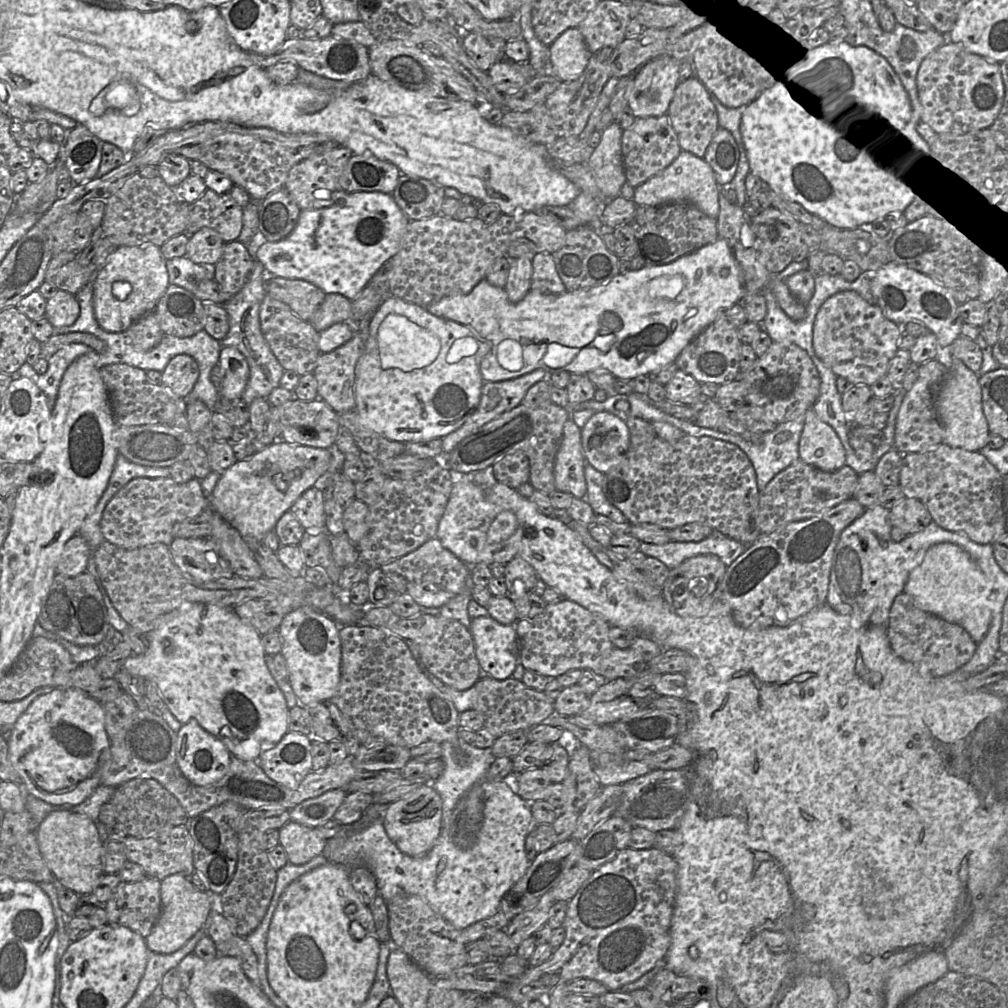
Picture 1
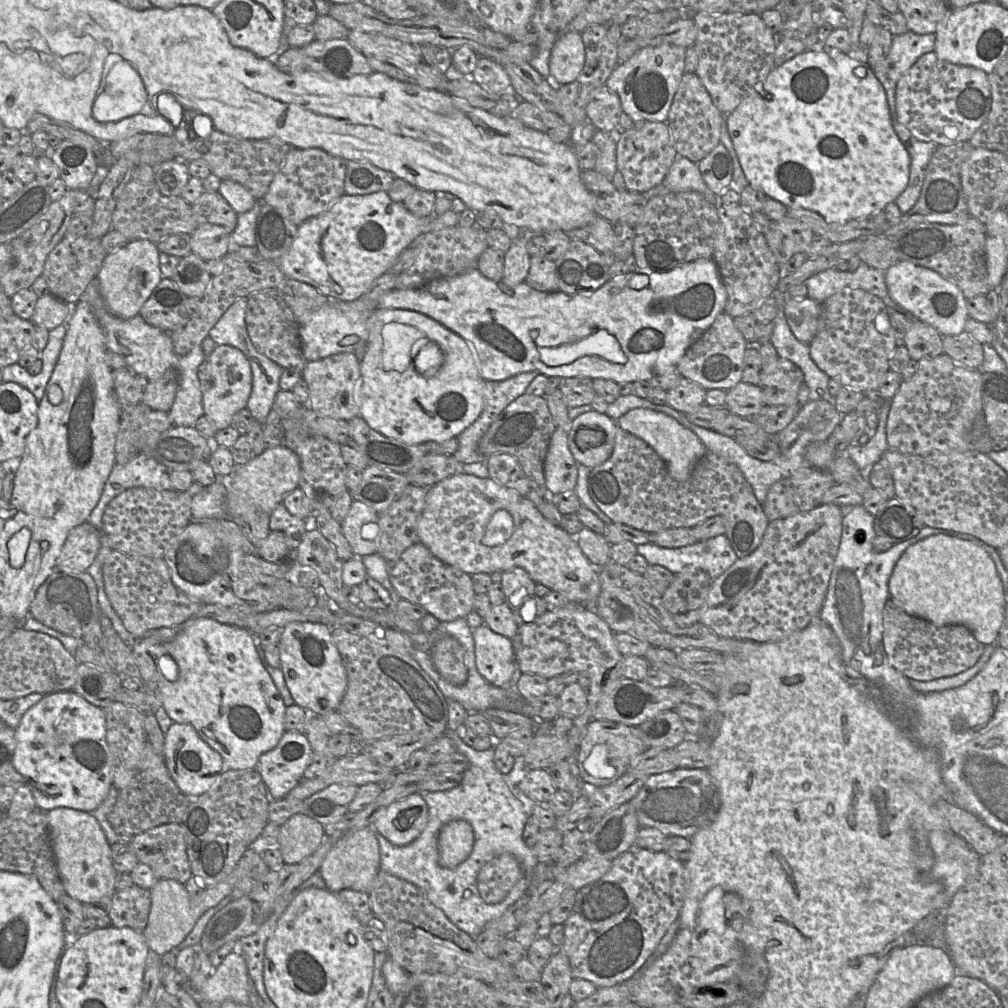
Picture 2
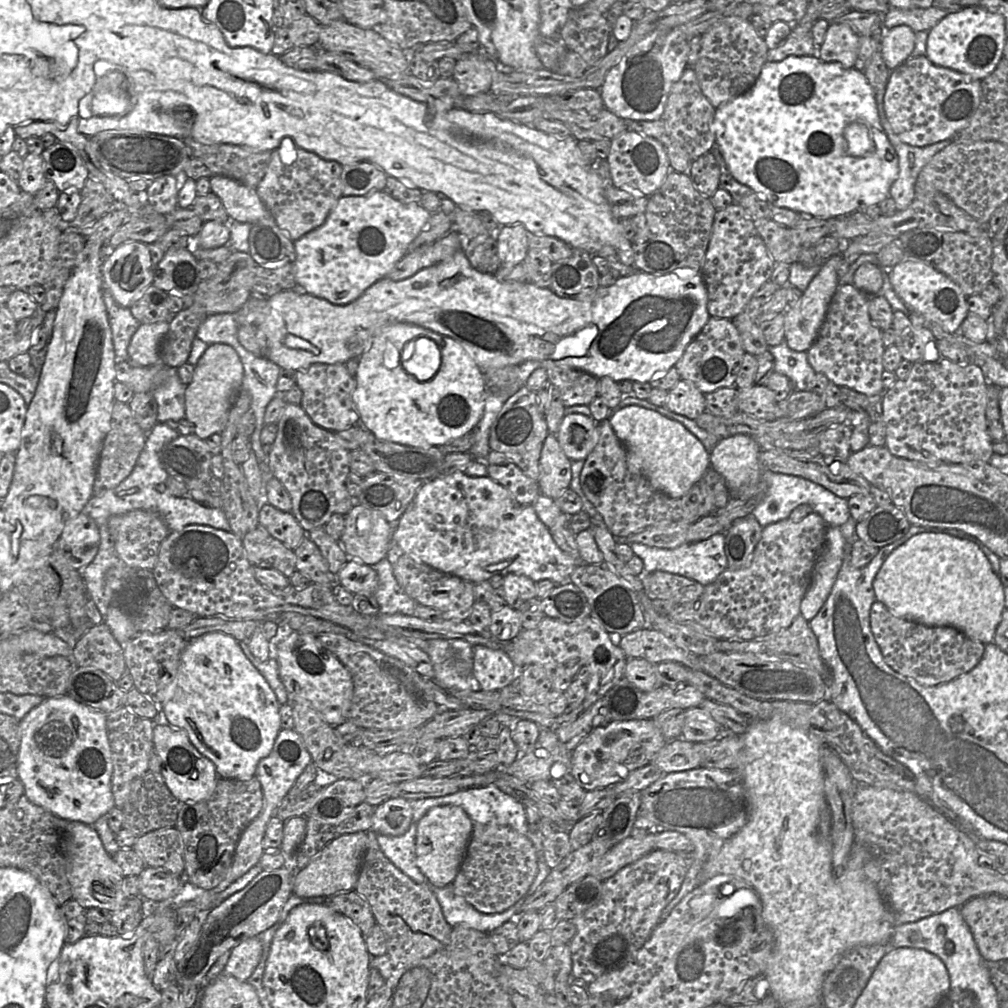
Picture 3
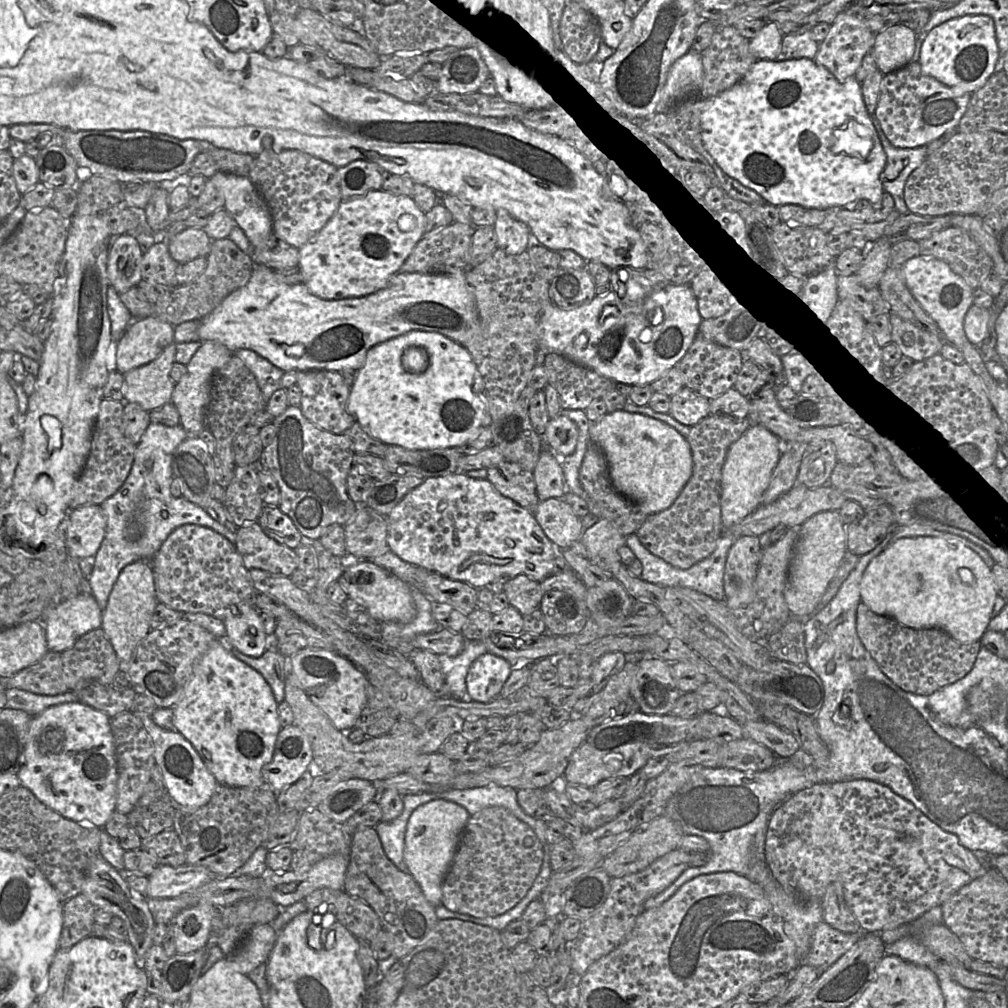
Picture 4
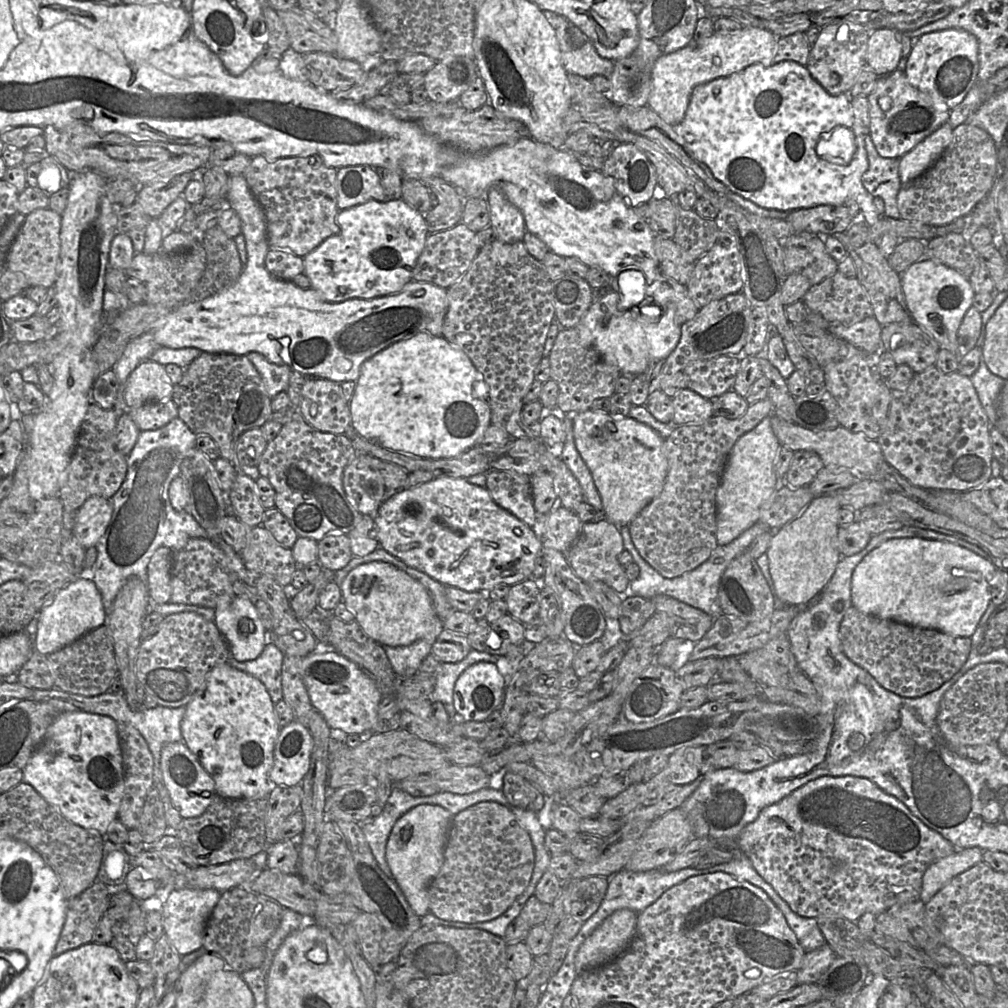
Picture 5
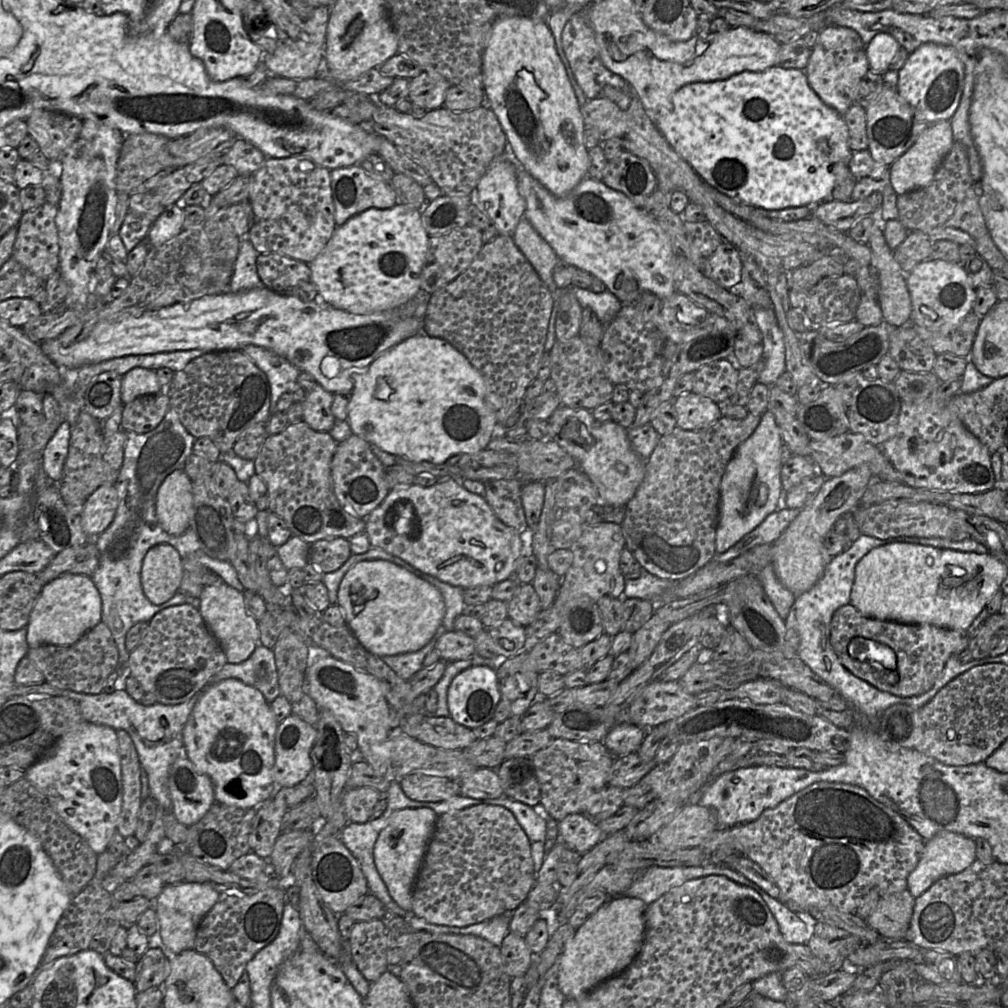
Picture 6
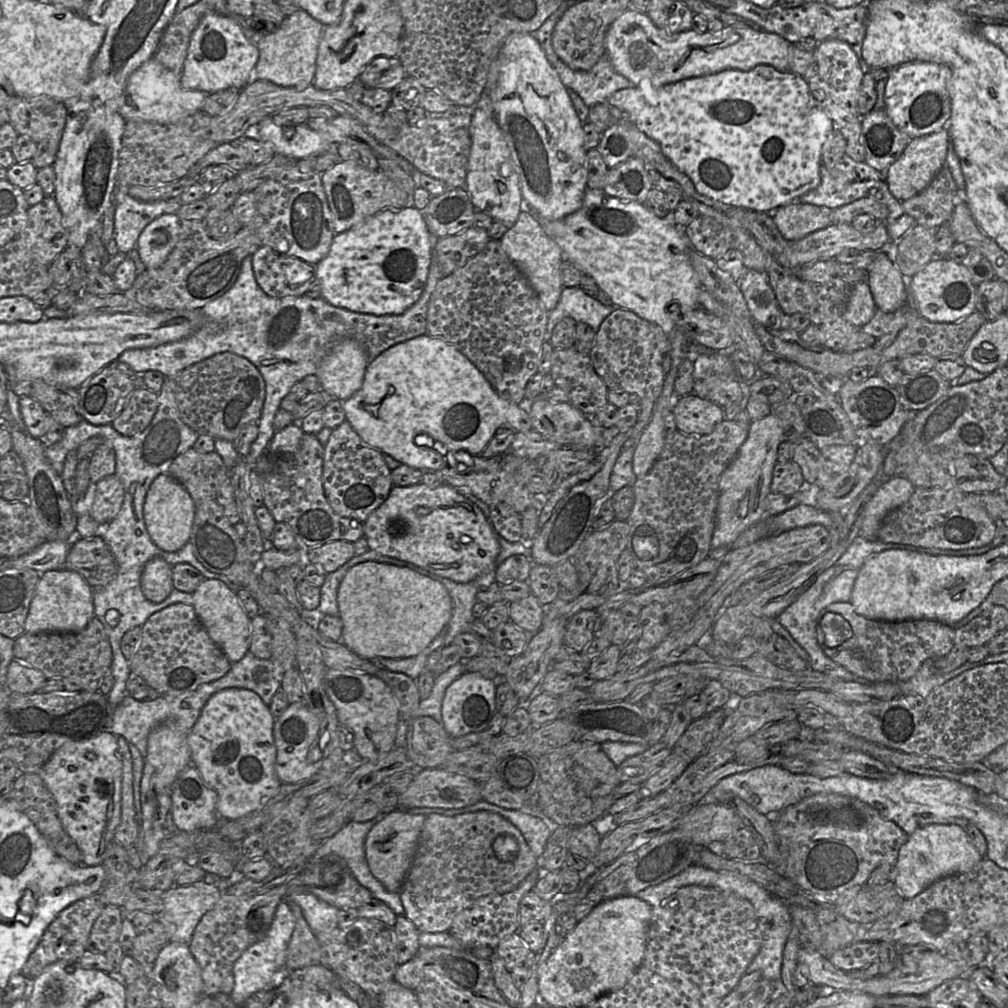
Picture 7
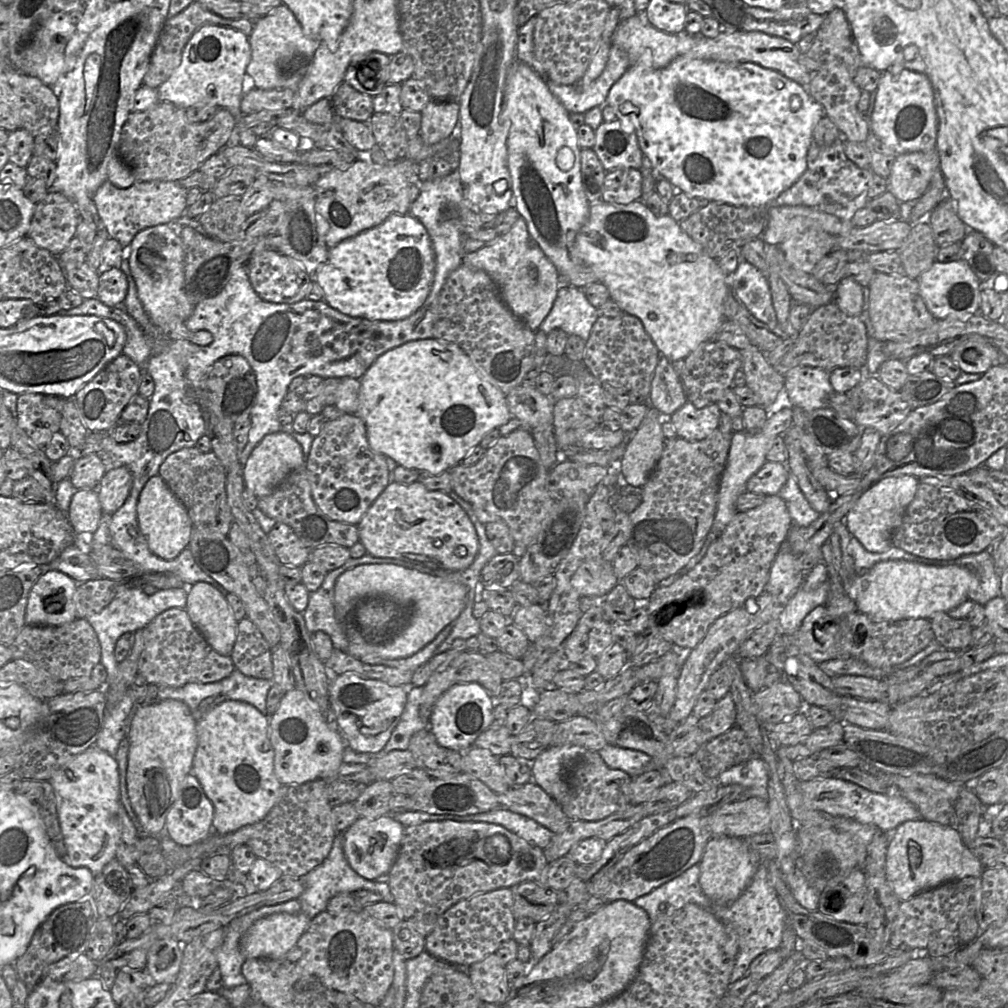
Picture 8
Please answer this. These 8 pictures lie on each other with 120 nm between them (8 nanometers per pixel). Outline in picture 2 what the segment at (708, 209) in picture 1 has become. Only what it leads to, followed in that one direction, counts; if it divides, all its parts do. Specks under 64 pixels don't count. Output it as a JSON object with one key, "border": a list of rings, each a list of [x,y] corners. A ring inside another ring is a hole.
{"border":[[[678,156],[675,159],[660,185],[643,194],[646,194],[646,198],[648,198],[660,192],[669,191],[696,191],[702,194],[710,203],[717,205],[718,197],[703,181],[697,163],[683,156]]]}

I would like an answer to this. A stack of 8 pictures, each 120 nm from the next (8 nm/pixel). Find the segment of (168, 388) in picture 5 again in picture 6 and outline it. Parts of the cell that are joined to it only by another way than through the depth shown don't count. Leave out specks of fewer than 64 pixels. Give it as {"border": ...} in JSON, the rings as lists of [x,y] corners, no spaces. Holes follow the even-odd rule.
{"border":[[[136,367],[123,375],[121,398],[123,405],[134,399],[163,392],[155,370]]]}

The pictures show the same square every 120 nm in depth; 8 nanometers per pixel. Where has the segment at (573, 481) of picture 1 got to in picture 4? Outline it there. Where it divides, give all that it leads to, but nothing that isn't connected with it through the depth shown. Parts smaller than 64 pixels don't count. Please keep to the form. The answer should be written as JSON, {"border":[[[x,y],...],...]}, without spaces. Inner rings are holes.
{"border":[[[544,447],[540,453],[533,476],[540,501],[562,498],[566,493],[562,459],[547,447]]]}

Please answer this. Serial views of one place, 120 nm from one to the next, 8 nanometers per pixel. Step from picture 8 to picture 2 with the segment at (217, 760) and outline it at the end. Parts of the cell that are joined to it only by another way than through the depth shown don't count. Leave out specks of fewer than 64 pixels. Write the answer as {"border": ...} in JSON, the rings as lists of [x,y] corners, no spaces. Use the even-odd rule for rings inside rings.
{"border":[[[192,617],[180,627],[178,635],[164,646],[166,655],[170,655],[177,664],[175,680],[167,680],[159,672],[159,699],[167,715],[176,723],[188,723],[195,728],[199,736],[222,756],[222,772],[255,769],[260,755],[272,750],[285,732],[286,706],[259,660],[253,634],[238,626]]]}

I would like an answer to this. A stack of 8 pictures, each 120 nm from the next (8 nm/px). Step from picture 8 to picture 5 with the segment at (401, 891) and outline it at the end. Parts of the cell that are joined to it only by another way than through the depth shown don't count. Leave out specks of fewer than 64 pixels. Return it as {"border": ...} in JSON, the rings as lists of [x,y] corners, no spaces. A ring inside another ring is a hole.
{"border":[[[480,802],[452,818],[444,862],[428,888],[429,913],[447,921],[477,923],[506,912],[526,890],[534,871],[535,851],[516,816],[497,802]]]}

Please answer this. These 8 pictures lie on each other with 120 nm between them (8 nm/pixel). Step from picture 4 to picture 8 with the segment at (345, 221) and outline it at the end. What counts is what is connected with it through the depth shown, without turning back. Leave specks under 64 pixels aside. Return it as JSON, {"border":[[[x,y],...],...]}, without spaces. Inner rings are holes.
{"border":[[[410,213],[391,214],[381,224],[346,239],[329,249],[325,264],[314,280],[324,293],[324,301],[339,312],[372,321],[397,321],[415,313],[426,300],[435,272],[432,241],[425,226]]]}

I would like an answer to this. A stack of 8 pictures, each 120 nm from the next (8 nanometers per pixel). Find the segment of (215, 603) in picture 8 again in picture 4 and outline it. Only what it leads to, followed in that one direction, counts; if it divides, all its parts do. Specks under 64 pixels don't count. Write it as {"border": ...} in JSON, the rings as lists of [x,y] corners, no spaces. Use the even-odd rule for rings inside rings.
{"border":[[[251,605],[231,606],[229,616],[226,617],[223,622],[230,643],[241,653],[253,658],[259,658],[266,651],[268,635],[266,635],[264,631],[260,612],[255,607]]]}

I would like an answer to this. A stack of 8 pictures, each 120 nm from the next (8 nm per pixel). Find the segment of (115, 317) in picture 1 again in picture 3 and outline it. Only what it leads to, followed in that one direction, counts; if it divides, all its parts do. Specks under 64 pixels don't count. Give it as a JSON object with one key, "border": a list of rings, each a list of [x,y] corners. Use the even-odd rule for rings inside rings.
{"border":[[[126,242],[108,251],[101,267],[103,288],[108,290],[117,304],[130,308],[138,301],[146,289],[153,284],[154,265],[148,244],[142,242]]]}

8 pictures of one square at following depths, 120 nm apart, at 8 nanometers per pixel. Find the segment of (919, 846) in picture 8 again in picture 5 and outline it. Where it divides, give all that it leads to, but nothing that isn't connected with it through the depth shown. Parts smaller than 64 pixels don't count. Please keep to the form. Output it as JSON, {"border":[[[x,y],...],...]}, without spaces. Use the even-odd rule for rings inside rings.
{"border":[[[978,847],[957,849],[935,861],[923,875],[920,900],[926,904],[950,880],[979,862],[983,862],[983,850]]]}

